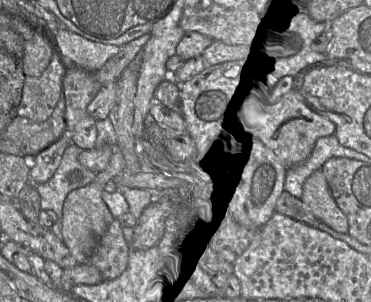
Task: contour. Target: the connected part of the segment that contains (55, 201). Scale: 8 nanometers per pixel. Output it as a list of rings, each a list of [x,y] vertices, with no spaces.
[[[71,143],[64,151],[54,175],[47,182],[35,186],[40,195],[41,210],[52,210],[57,215],[51,230],[59,239],[63,239],[63,204],[67,195],[74,189],[89,185],[97,176],[79,162],[81,151],[83,149]]]

